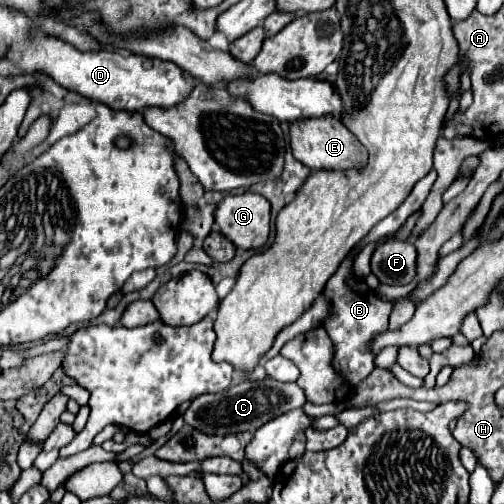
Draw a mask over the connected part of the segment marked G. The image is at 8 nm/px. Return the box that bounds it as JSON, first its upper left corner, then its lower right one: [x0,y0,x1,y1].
[215,190,271,248]

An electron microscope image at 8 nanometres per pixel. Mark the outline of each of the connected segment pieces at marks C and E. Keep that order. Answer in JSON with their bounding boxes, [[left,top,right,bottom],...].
[[185,378,307,434],[291,116,367,170]]

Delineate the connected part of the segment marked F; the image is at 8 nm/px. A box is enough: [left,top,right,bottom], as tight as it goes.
[371,240,417,286]

